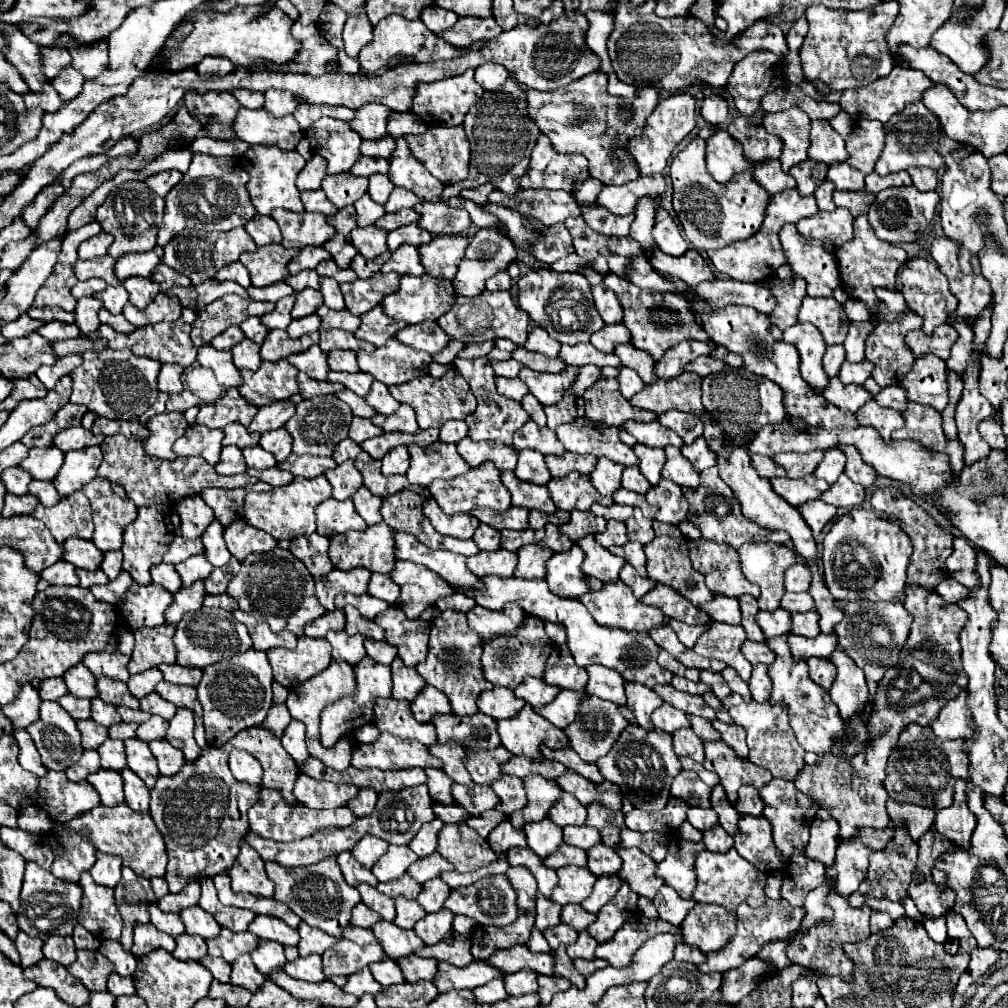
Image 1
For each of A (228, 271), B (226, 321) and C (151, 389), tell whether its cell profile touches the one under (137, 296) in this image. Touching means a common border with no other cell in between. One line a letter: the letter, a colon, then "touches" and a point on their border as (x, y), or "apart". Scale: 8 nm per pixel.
A: apart
B: apart
C: apart

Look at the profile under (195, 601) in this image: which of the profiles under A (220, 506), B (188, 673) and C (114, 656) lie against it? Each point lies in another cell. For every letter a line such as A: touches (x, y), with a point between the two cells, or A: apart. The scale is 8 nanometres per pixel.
A: apart
B: apart
C: apart

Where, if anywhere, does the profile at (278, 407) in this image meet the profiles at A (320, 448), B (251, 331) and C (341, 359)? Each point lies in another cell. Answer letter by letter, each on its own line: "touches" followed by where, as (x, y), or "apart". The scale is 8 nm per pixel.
A: touches (291, 416)
B: apart
C: apart

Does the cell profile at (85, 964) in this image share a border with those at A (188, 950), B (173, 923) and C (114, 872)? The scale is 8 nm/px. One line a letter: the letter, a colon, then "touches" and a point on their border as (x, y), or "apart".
A: apart
B: apart
C: apart

